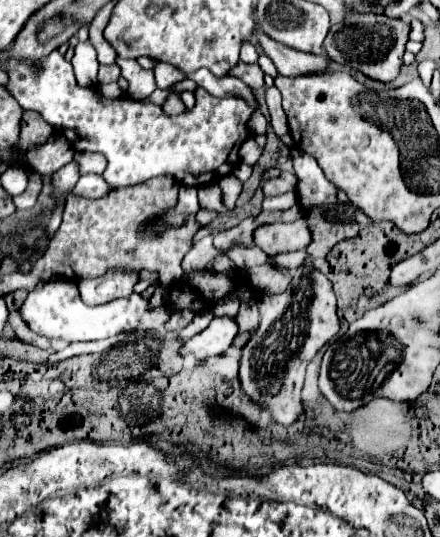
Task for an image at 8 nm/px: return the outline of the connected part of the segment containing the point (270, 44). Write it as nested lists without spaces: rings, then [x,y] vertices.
[[[256,25],[256,33],[260,33],[260,45],[264,53],[274,61],[280,75],[306,75],[306,71],[328,71],[328,59],[324,55],[308,55],[296,49],[290,49],[282,43],[266,37]]]

